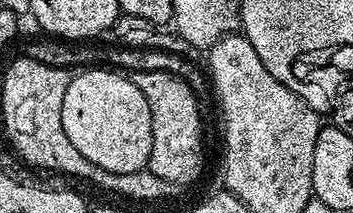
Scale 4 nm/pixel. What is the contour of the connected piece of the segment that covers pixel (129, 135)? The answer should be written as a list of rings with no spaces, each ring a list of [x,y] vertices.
[[[82,69],[71,78],[68,93],[64,93],[62,128],[68,141],[92,165],[100,165],[108,173],[136,173],[149,164],[152,153],[148,101],[136,89],[133,78],[114,69],[98,70],[102,69]]]

